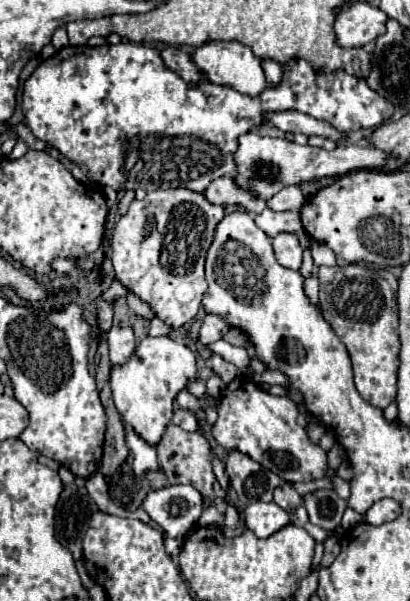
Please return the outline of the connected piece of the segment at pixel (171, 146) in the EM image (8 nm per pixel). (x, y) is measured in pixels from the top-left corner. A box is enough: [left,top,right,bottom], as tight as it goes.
[22,42,394,192]

